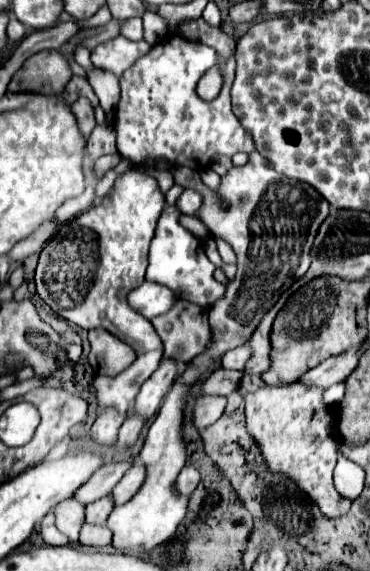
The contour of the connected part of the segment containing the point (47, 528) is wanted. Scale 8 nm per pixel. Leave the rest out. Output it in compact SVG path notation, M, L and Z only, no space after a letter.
M48 513L48 517L44 517L42 521L42 539L48 543L48 545L68 545L68 537L64 537L64 533L60 533L56 529L56 523L54 523L54 513Z

